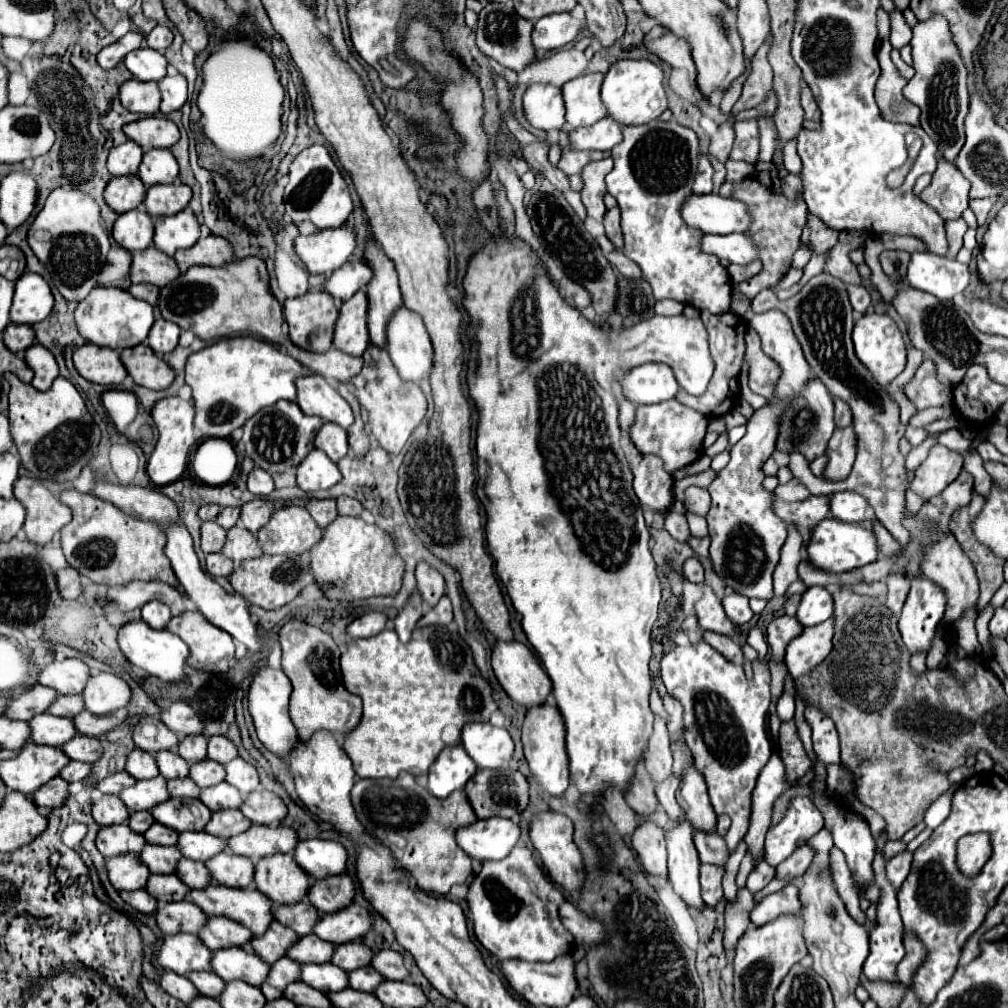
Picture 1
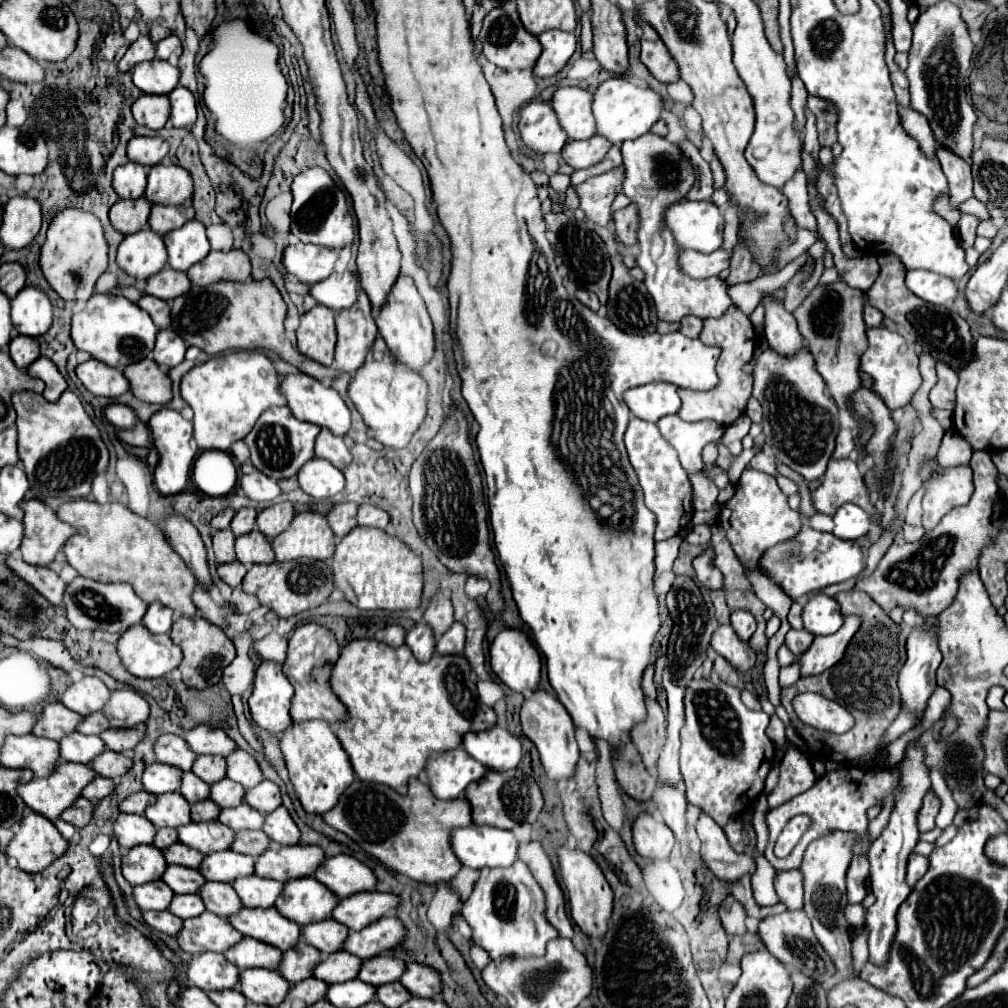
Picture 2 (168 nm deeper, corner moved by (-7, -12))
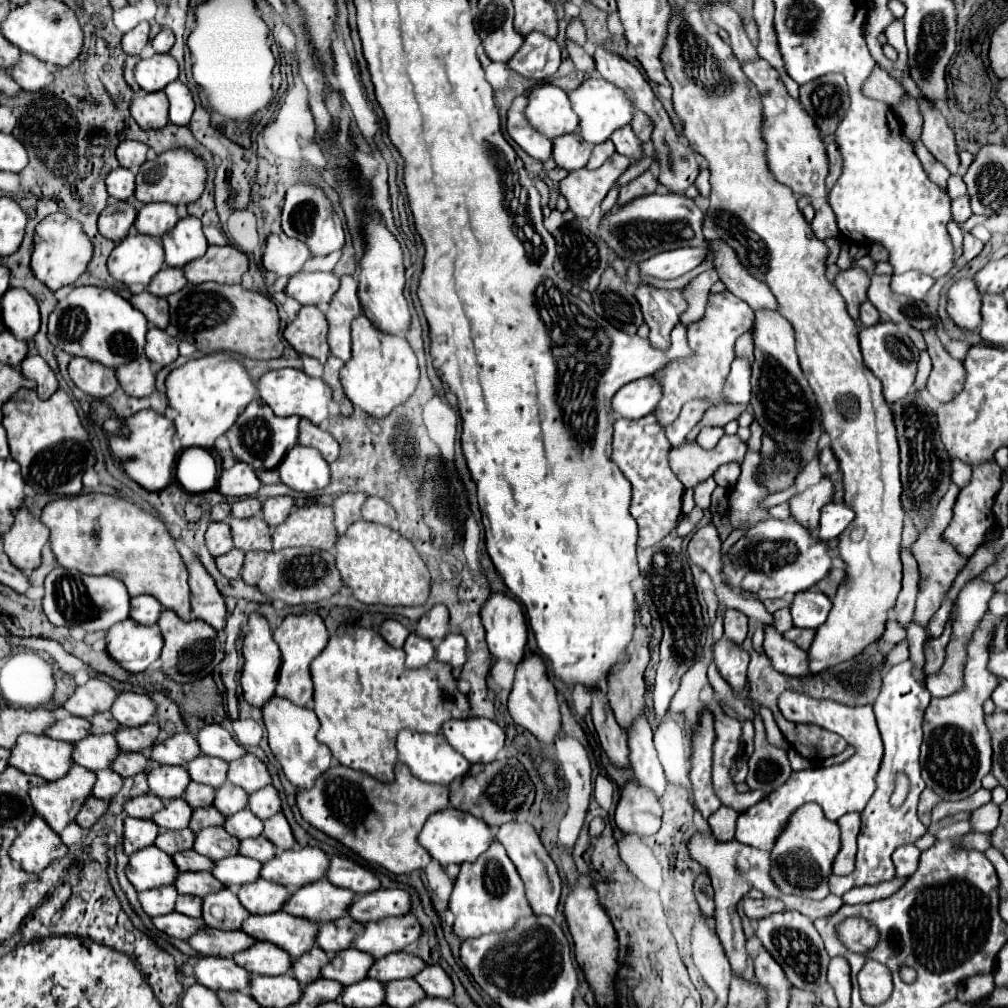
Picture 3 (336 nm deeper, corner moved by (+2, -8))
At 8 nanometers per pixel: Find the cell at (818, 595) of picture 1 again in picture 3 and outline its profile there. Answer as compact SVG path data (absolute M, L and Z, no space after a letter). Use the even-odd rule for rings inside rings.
M802 591L792 601L792 619L800 629L818 629L832 609L832 601L820 591Z

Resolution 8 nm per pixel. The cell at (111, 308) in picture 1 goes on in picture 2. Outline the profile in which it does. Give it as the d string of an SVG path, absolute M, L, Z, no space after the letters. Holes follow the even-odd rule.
M93 293L71 319L71 339L77 349L87 351L93 359L107 363L109 367L123 369L131 363L145 359L155 345L157 327L151 321L149 313L139 309L135 303L123 295L111 293Z

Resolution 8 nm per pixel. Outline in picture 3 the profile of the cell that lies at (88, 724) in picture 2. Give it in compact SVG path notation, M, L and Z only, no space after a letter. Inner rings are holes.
M108 711L104 713L98 713L90 719L92 727L90 727L90 733L110 733L110 731L116 731L116 727L120 727L116 723L116 719L112 719L112 715Z

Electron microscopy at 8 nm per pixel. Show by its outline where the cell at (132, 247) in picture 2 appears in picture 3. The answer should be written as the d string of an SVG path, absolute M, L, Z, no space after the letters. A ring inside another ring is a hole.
M132 231L124 237L108 257L108 271L114 279L122 281L124 285L142 283L148 285L150 279L162 269L164 251L160 241Z

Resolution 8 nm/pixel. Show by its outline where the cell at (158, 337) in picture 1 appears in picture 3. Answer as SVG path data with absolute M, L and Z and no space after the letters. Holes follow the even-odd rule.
M154 327L146 333L146 357L158 365L170 365L178 357L178 341Z

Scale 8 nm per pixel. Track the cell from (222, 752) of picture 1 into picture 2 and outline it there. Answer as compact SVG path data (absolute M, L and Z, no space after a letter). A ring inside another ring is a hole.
M237 749L233 755L227 757L227 777L241 783L245 789L255 787L265 779L255 757L241 749Z

